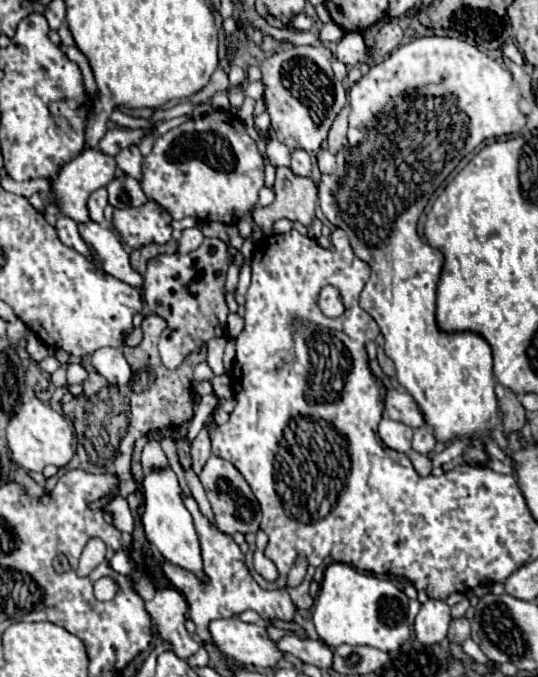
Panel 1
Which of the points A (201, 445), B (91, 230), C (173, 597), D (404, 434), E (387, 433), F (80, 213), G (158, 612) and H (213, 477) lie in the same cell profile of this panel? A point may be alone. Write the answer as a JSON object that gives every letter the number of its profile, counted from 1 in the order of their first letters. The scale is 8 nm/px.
{"A":1,"B":2,"C":3,"D":4,"E":4,"F":5,"G":3,"H":6}

